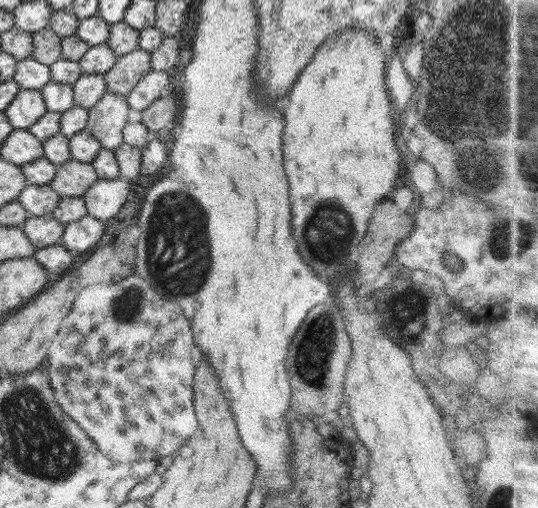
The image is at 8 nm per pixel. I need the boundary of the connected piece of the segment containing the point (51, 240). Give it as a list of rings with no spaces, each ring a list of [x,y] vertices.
[[[52,215],[29,216],[21,226],[25,236],[36,248],[45,248],[60,244],[66,224],[61,223]]]

